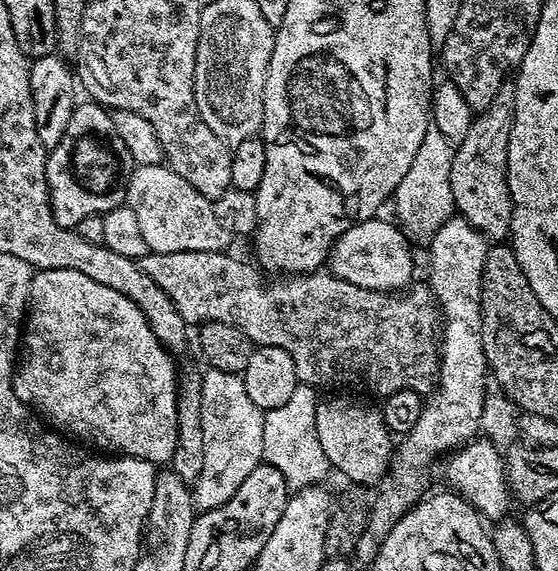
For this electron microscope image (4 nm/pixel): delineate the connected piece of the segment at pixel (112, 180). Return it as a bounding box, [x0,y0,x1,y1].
[46,104,136,229]

